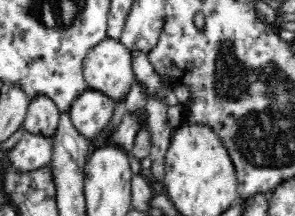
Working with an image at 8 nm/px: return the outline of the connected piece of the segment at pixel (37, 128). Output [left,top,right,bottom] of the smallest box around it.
[22,96,60,138]

